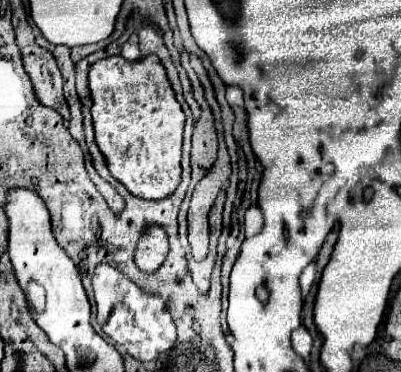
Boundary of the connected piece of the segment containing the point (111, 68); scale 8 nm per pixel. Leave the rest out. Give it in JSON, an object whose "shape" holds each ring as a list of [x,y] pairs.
{"shape":[[[109,56],[97,60],[89,68],[89,92],[91,92],[91,116],[95,128],[95,140],[105,156],[109,172],[133,194],[147,200],[159,200],[171,196],[181,180],[181,140],[185,114],[175,100],[173,88],[167,80],[165,68],[157,56],[145,56],[141,60],[125,60],[123,56]]]}

